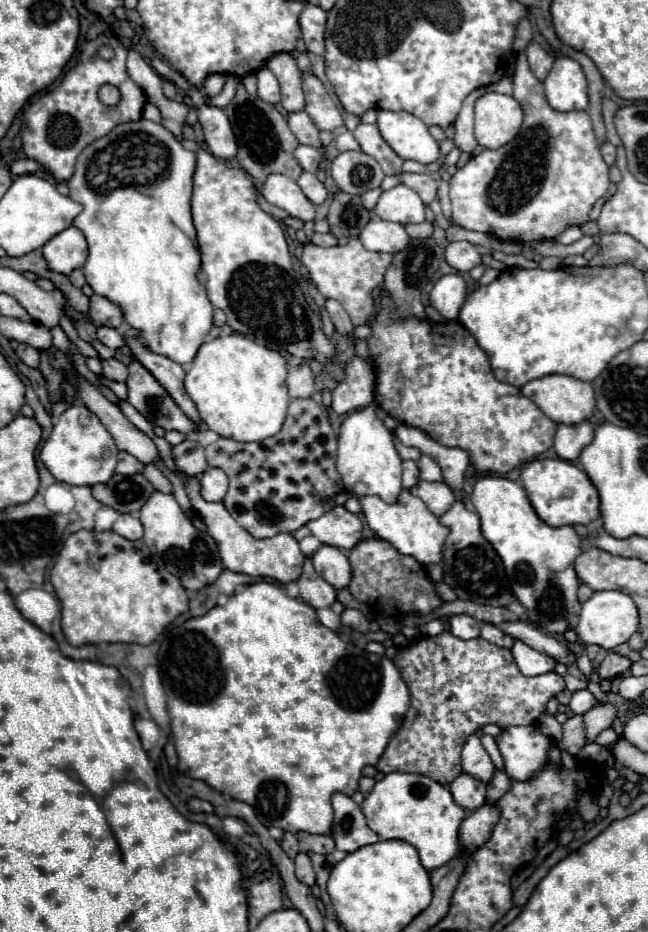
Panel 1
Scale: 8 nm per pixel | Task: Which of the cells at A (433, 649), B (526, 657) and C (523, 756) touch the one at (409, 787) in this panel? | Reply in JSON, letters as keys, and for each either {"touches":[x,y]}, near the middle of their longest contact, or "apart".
{"A":{"touches":[418,774]},"B":"apart","C":"apart"}

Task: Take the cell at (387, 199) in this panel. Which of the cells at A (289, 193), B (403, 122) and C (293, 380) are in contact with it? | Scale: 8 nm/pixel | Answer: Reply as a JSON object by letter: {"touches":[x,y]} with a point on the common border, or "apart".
{"A":"apart","B":"apart","C":"apart"}

